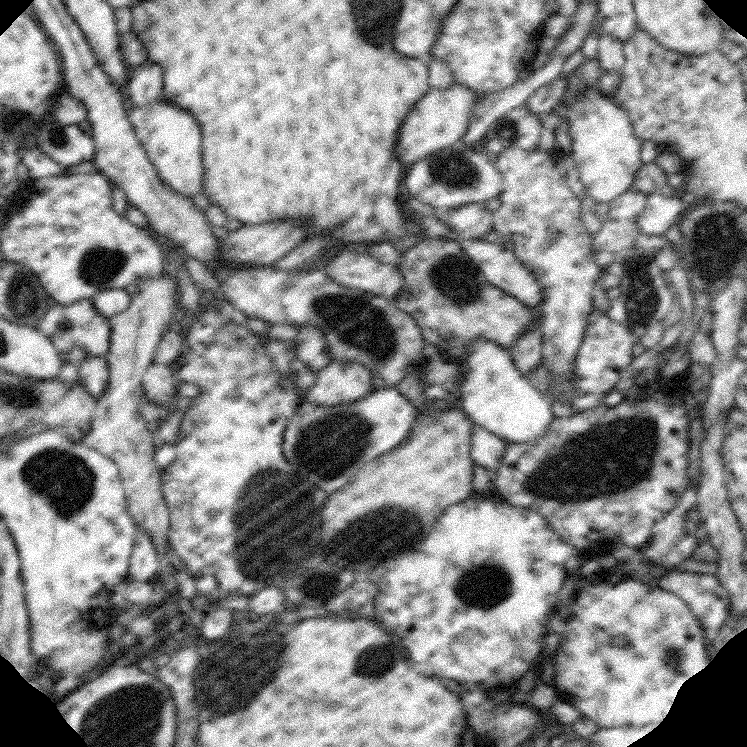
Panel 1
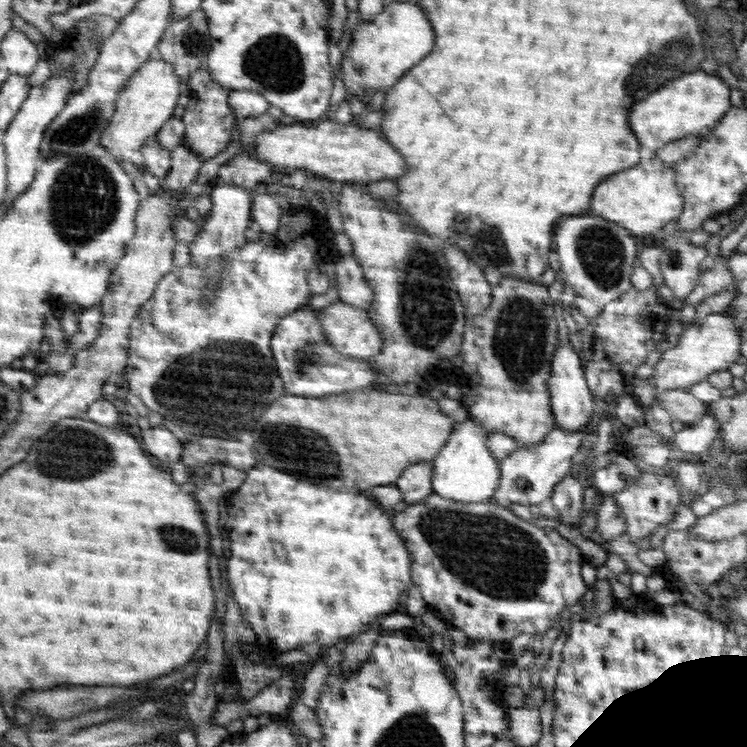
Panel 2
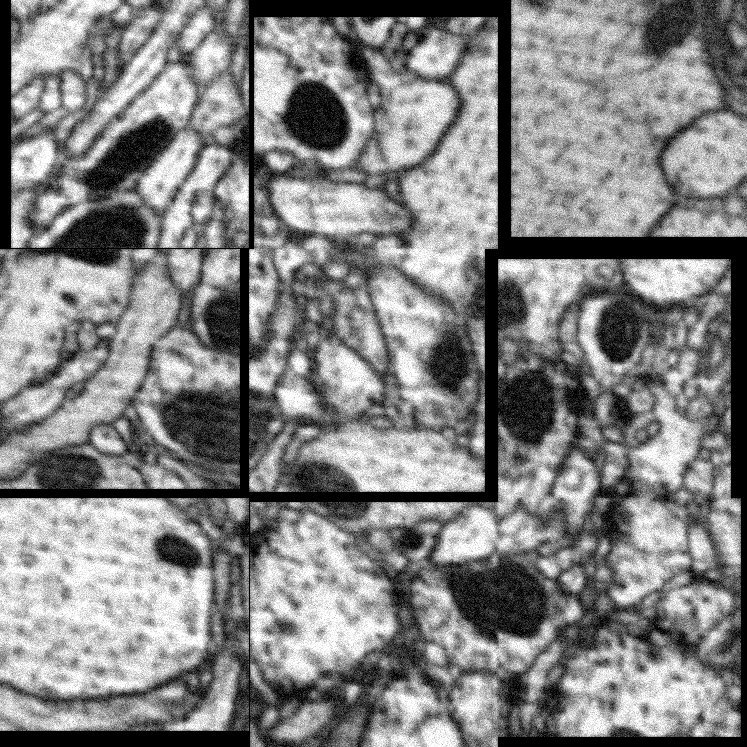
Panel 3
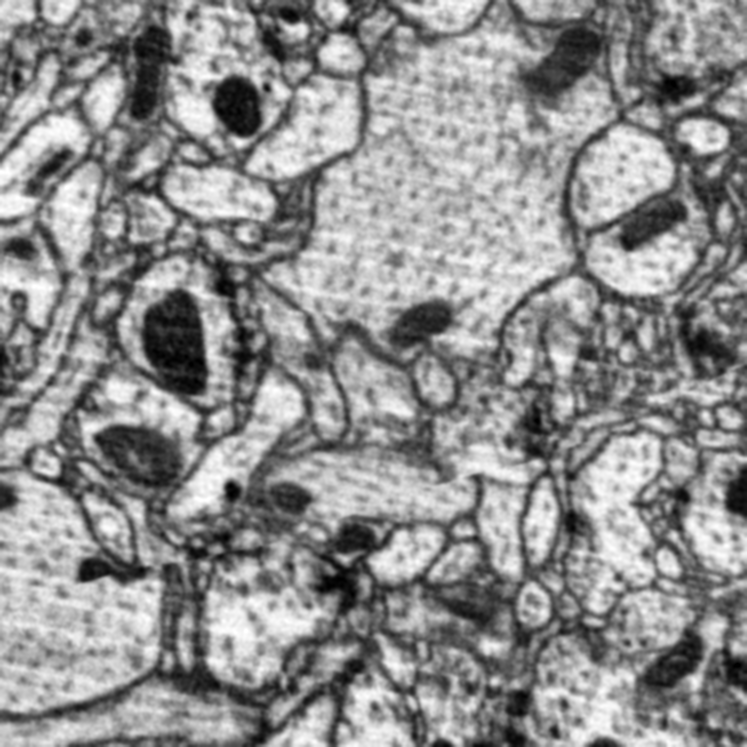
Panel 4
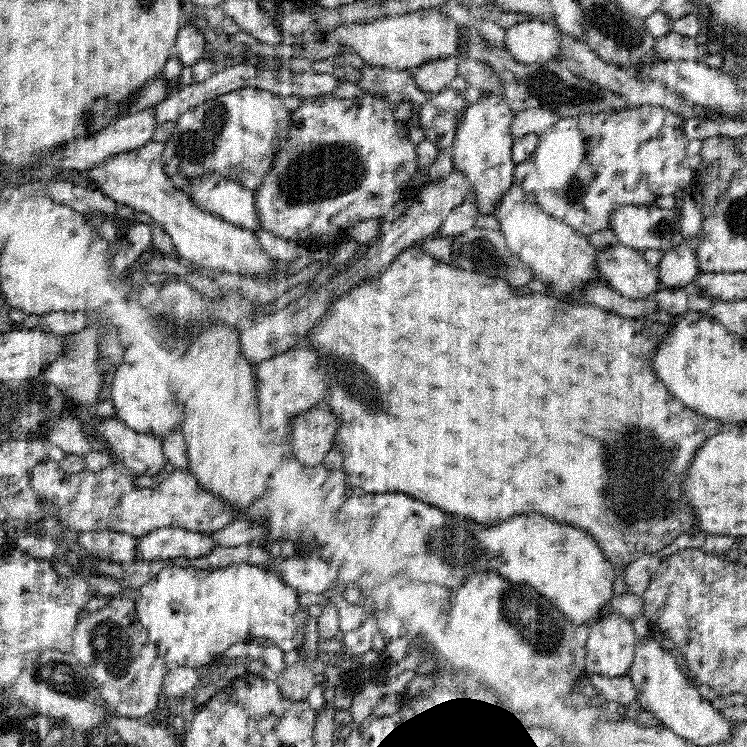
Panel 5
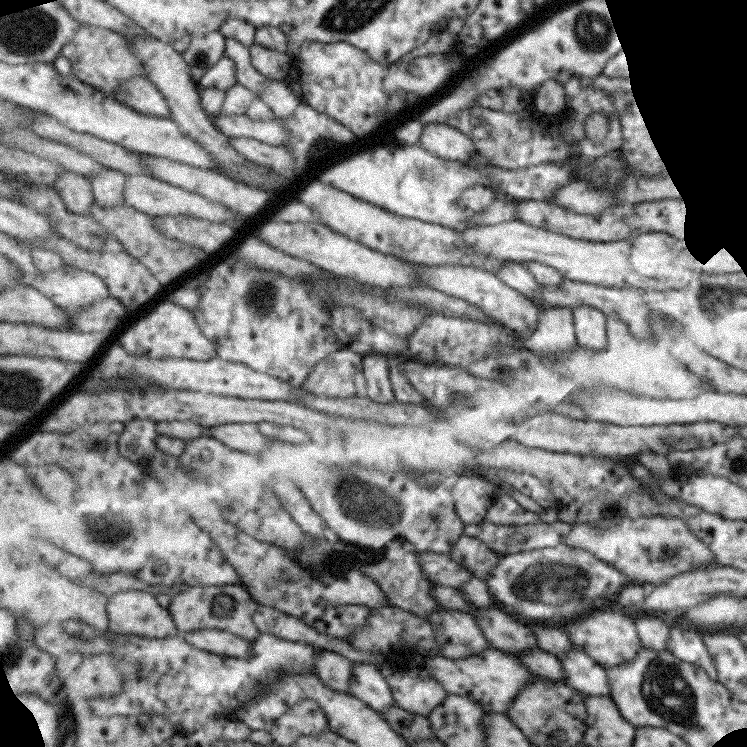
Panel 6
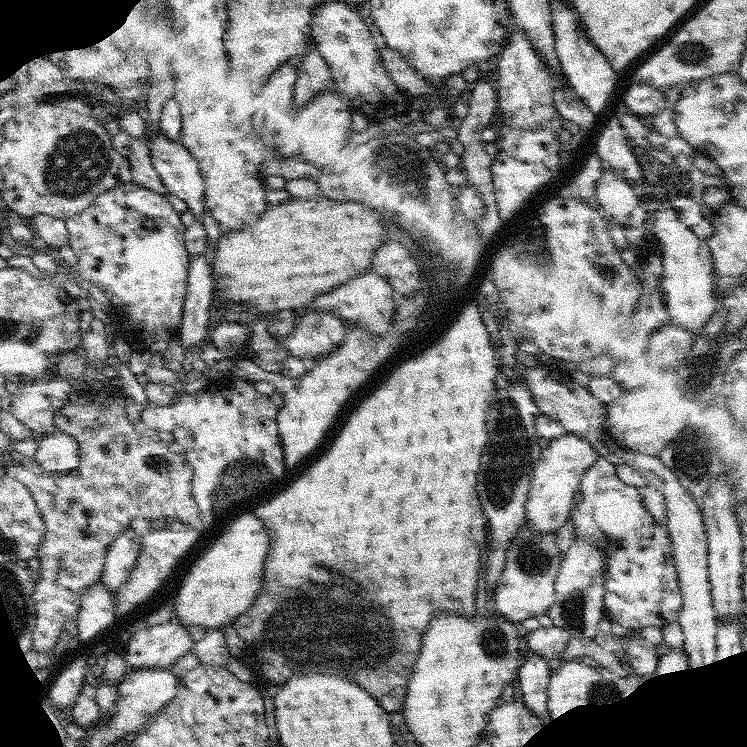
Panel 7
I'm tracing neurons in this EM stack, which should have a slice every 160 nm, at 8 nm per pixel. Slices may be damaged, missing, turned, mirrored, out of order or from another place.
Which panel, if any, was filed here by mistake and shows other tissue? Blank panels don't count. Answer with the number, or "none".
6

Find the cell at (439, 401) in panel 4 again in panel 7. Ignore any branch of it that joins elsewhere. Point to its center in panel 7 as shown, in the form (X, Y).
(313, 336)

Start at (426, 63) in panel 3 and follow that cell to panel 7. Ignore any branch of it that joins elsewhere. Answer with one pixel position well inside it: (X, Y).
(525, 590)

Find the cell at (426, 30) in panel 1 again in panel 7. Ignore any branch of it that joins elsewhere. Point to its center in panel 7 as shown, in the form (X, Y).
(239, 489)

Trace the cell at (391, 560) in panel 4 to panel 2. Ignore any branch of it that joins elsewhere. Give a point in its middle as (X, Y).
(464, 471)

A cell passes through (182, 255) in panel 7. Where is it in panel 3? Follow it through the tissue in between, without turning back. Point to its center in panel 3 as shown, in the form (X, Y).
(652, 546)

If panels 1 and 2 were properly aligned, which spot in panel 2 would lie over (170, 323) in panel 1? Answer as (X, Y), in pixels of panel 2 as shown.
(287, 153)

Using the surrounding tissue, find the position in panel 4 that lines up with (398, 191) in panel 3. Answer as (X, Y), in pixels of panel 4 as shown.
(327, 180)

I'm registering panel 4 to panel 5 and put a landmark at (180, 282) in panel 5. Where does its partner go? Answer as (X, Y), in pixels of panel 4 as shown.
(263, 513)

